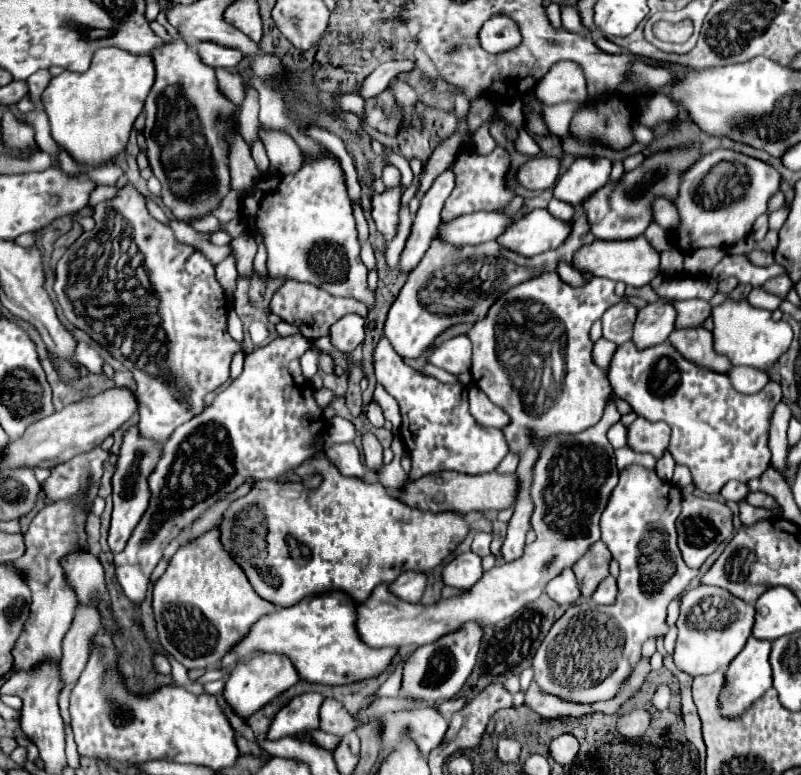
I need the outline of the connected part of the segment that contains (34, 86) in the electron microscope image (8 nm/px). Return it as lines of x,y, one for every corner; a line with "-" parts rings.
38,70
36,74
32,74
30,78
28,78
28,86
30,86
30,100
34,102
34,104
40,104
40,94
44,92
44,88
48,86
48,82
50,82
50,74
48,74
48,70

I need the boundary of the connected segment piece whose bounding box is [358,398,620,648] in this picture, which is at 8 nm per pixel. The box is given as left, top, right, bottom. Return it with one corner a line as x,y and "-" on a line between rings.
610,398
604,416
596,426
586,428
586,432
548,436
542,440
544,446
538,448
538,460
534,462
530,484
530,498
534,504
530,524
536,532
536,540
524,548
524,554
518,560
496,564
484,572
482,580
470,590
442,598
432,606
402,604
402,600
394,600
394,596
390,596
390,584
380,584
374,588
370,598
358,606
358,632
362,640
372,648
432,644
434,640
456,632
466,622
490,626
510,618
528,602
534,602
544,592
546,584
562,572
562,568
578,562
580,556
600,540
598,520
612,488
618,484
614,448
606,438
606,432
618,420
620,412
616,408
616,400

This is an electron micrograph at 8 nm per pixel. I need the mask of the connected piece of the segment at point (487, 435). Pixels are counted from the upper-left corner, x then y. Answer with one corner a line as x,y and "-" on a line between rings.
384,336
374,348
374,372
376,380
400,406
400,438
412,454
412,470
408,474
412,482
438,470
484,474
494,470
508,454
508,444
502,432
498,428
480,426
470,414
466,386
442,384
434,376
410,368

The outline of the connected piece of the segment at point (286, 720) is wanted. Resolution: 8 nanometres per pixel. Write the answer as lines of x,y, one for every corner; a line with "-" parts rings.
306,692
306,694
294,696
274,716
266,738
268,740
280,740
286,736
294,736
298,740
314,742
314,738
308,736
308,732
320,730
318,728
318,724
320,724
318,710
320,710
322,700
324,700
324,696
320,696
316,692

